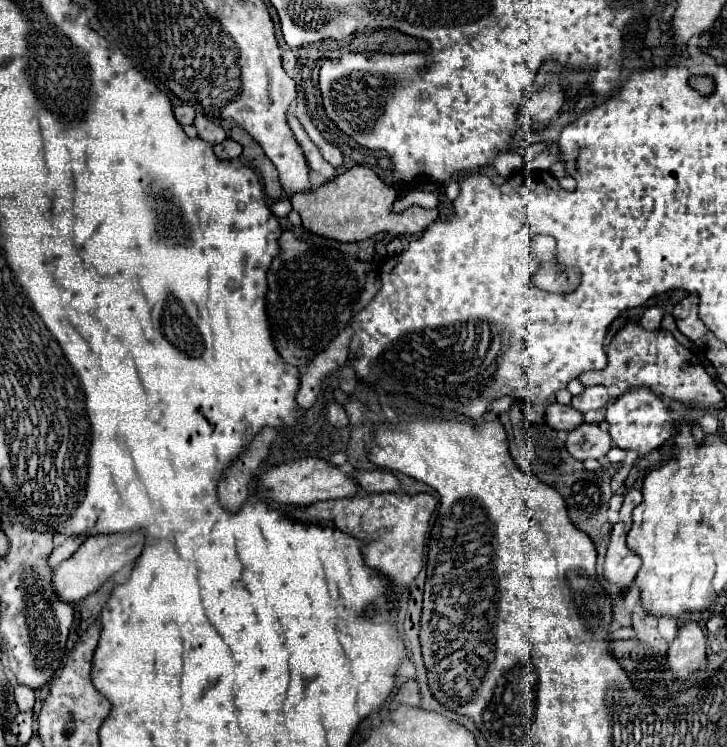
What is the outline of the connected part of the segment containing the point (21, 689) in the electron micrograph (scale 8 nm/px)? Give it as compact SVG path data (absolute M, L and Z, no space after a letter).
M17 684L15 686L15 702L17 702L21 712L31 710L33 704L35 704L35 692L29 686L25 686L25 684Z

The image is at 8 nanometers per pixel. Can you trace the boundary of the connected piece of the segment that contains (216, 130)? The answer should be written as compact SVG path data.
M199 114L199 116L195 118L195 128L197 128L199 138L205 140L205 142L209 142L209 144L219 144L219 142L223 142L223 140L227 138L225 130L223 130L221 126L213 124L213 122L211 122L209 118L205 118L203 114Z

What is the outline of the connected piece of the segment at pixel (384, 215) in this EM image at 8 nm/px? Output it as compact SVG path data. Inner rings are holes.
M353 166L339 174L333 182L313 190L295 194L291 198L293 210L299 212L303 220L303 228L325 238L333 238L337 242L359 242L367 240L377 232L389 232L391 236L397 234L419 234L431 222L437 220L437 210L411 206L403 214L393 214L391 204L395 202L397 192L393 186L385 184L371 168Z

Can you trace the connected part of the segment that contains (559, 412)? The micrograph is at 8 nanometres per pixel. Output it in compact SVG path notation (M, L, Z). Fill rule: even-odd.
M549 404L547 408L547 424L551 424L551 428L555 430L567 430L571 432L573 428L577 428L583 422L583 414L577 412L571 406L563 406L563 404Z

